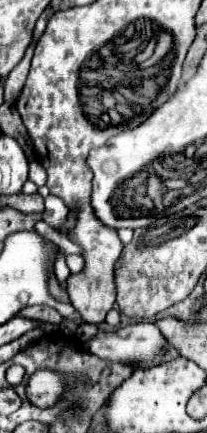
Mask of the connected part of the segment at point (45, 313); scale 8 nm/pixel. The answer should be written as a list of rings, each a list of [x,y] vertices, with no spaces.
[[[29,306],[27,310],[19,310],[19,318],[31,318],[31,320],[41,320],[51,324],[61,324],[63,320],[63,316],[51,306]]]

